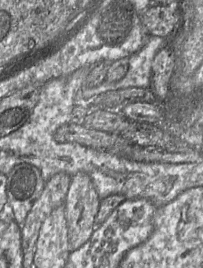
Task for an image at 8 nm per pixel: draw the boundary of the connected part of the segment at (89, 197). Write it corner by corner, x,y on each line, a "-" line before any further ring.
84,172
73,175
64,203
70,252
90,239
99,205
100,198
90,176

